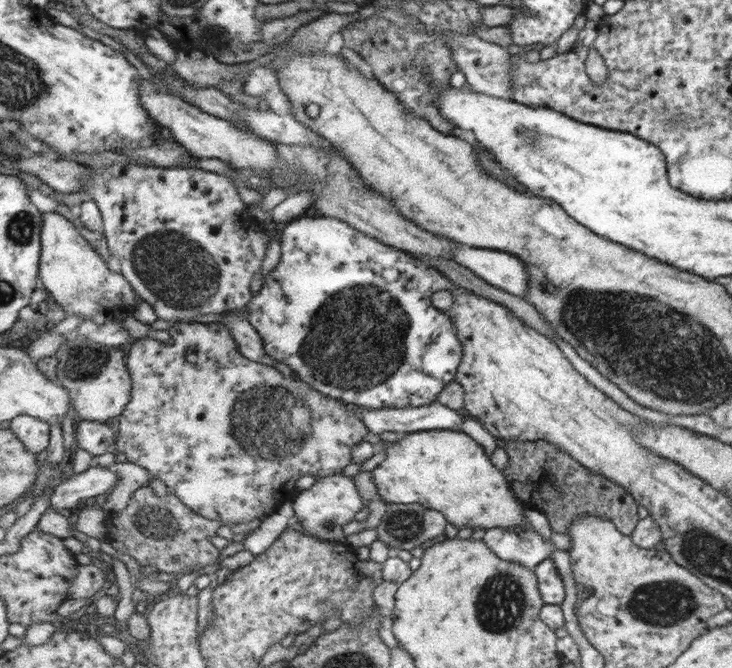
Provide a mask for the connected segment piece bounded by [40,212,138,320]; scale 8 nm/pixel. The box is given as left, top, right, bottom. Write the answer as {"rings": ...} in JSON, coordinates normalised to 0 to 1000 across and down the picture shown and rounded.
{"rings":[[[75,317],[60,319],[55,416],[66,442],[92,472],[124,479],[135,466],[143,464],[160,473],[173,458],[182,466],[187,455],[189,440],[180,425],[105,347],[100,332]]]}

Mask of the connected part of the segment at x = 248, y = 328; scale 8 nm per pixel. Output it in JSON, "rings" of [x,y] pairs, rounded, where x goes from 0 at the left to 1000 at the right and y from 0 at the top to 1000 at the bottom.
{"rings":[[[329,466],[305,467],[307,476],[299,482],[316,494],[328,525],[343,539],[374,548],[387,563],[402,563],[402,557],[391,545],[381,542],[362,524],[361,509],[354,496],[339,476],[324,475],[328,469]]]}

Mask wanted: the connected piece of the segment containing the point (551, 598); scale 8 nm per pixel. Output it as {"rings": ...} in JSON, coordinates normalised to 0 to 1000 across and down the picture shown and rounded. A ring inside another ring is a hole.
{"rings":[[[743,835],[728,849],[728,855],[732,861],[742,904],[766,906],[770,898],[770,877],[755,840],[750,835]]]}

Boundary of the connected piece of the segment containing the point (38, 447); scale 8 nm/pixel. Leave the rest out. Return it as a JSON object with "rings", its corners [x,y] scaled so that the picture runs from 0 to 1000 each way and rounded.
{"rings":[[[42,621],[26,623],[15,632],[14,642],[42,677],[56,677],[68,666],[68,635],[55,626]]]}

